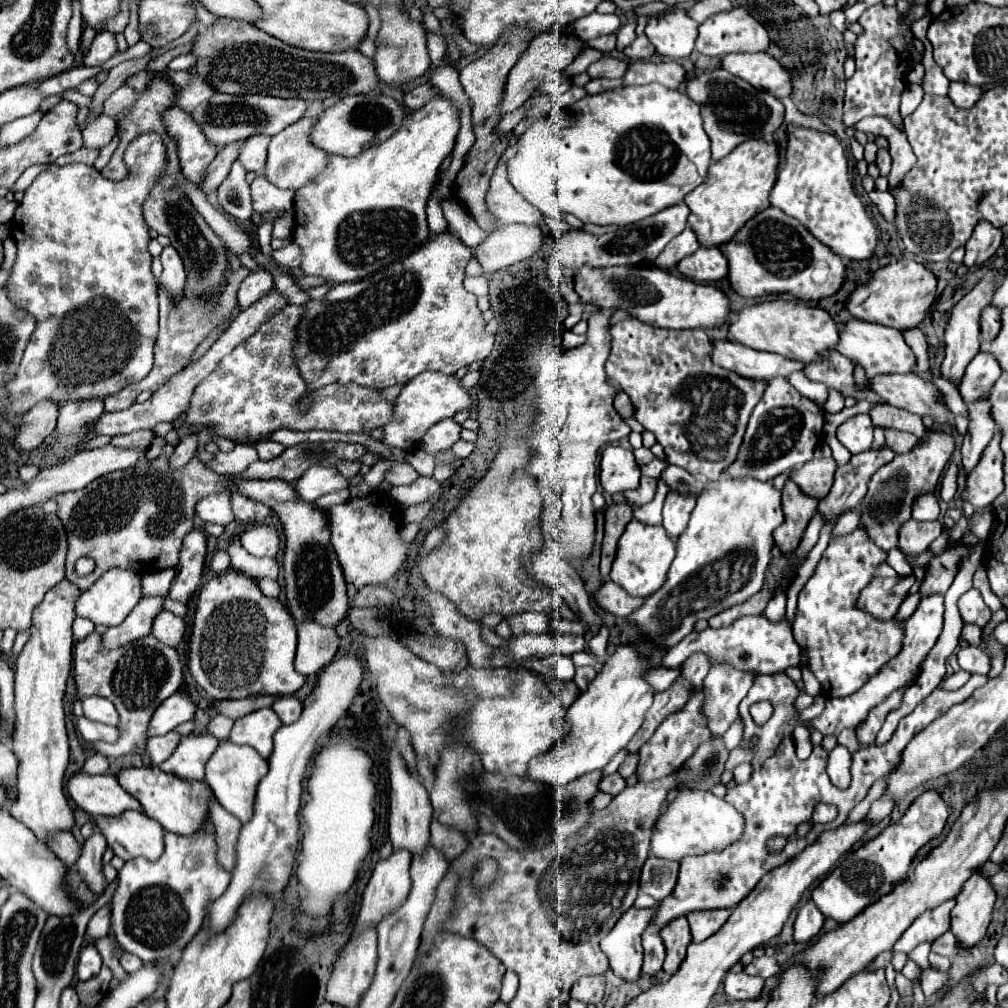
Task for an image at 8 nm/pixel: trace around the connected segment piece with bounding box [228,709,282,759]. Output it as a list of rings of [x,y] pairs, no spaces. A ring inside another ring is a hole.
[[[258,709],[248,717],[236,719],[228,739],[236,745],[250,745],[262,759],[268,759],[272,753],[272,737],[280,725],[282,721],[272,709]]]

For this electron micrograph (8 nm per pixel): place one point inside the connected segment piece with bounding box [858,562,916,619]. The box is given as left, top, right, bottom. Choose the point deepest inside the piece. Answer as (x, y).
(884, 595)

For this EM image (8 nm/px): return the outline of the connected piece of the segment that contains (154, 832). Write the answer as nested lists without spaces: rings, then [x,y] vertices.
[[[124,811],[114,817],[94,817],[96,827],[106,837],[108,847],[120,859],[146,857],[156,861],[164,851],[164,829],[142,811]]]

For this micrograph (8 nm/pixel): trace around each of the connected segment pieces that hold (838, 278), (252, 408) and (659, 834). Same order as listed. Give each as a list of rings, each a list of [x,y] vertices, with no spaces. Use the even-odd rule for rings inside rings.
[[[776,207],[760,211],[744,223],[732,241],[720,245],[728,257],[728,281],[742,297],[790,293],[802,301],[814,301],[836,293],[842,285],[844,263],[822,241],[818,241],[798,219]]]
[[[286,305],[270,321],[260,325],[248,341],[240,343],[220,365],[194,389],[184,425],[206,427],[212,437],[226,437],[234,443],[258,443],[276,429],[292,431],[340,431],[370,433],[396,421],[392,403],[384,399],[380,389],[356,383],[330,383],[310,393],[310,411],[298,411],[298,399],[306,395],[308,385],[300,377],[296,365],[296,329],[302,319],[304,305]]]
[[[682,789],[668,803],[666,811],[658,815],[650,837],[650,849],[654,857],[680,861],[682,857],[688,855],[700,855],[712,849],[722,849],[724,845],[740,837],[742,827],[744,827],[744,817],[724,799],[718,799],[710,791],[702,789]]]

